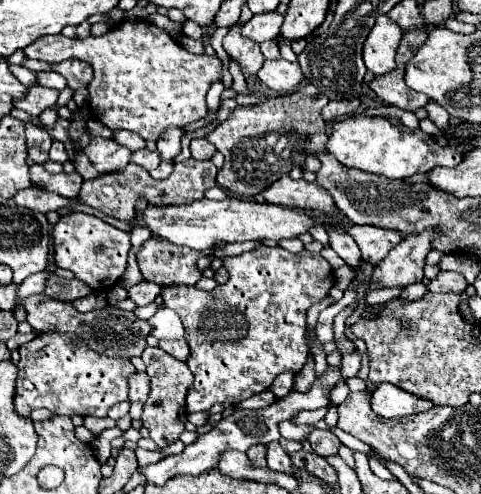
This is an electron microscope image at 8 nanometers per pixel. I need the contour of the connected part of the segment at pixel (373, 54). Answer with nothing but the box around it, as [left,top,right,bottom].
[364,16,404,76]

